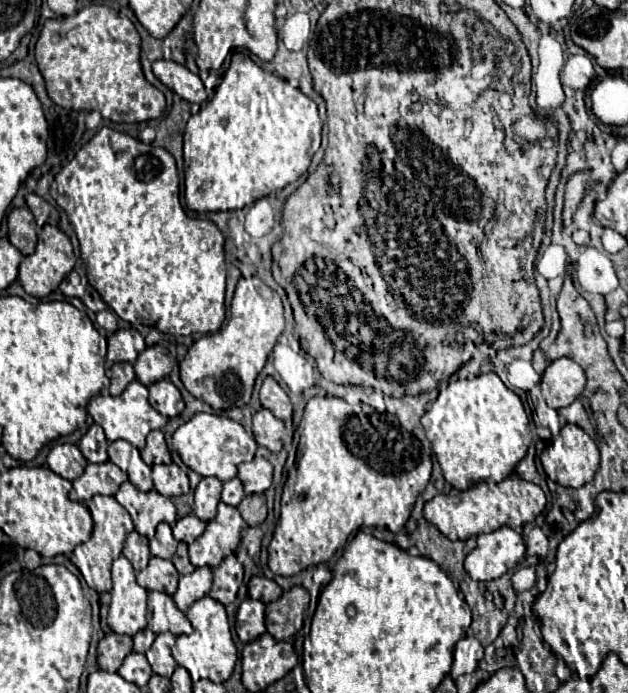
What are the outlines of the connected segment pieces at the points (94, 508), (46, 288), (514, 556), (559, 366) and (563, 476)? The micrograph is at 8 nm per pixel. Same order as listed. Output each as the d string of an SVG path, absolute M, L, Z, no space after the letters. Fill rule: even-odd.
M94 495L88 501L88 509L90 509L92 519L94 519L94 531L92 531L92 537L86 543L80 543L74 549L74 565L78 567L78 571L82 573L82 577L88 583L90 589L104 593L104 591L112 589L112 577L110 577L112 561L122 553L124 539L134 529L134 525L132 525L128 511L114 497Z
M44 225L40 235L38 235L36 251L32 255L24 257L24 261L20 263L20 275L18 277L20 277L20 283L28 295L42 299L42 297L50 295L60 285L60 281L72 271L74 263L76 263L76 257L74 257L72 243L66 237L66 233L62 233L58 227Z
M500 527L488 535L478 535L478 547L466 557L466 571L474 581L492 581L518 565L526 555L520 533Z
M568 357L552 361L546 367L546 373L540 382L544 399L552 409L568 407L570 403L574 403L576 397L582 393L584 385L586 385L584 369Z
M566 425L566 427L562 427L560 435L548 443L544 453L540 455L540 461L542 461L546 475L552 481L556 481L564 487L579 488L594 479L598 465L600 465L600 451L584 429L580 429L578 425Z

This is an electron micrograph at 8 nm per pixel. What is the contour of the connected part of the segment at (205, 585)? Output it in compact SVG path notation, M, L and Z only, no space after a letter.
M198 567L194 573L182 575L178 591L174 593L174 603L180 611L186 611L194 601L208 595L212 587L212 571L208 567Z

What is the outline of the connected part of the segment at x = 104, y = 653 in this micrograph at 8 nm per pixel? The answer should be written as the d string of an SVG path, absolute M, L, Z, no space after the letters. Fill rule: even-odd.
M108 633L98 643L98 665L104 671L118 671L128 653L132 653L132 637Z

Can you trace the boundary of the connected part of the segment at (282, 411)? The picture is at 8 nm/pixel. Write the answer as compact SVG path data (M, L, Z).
M266 377L262 383L260 403L262 403L262 407L270 409L278 419L282 419L282 421L292 419L292 403L290 403L286 391L272 377Z

